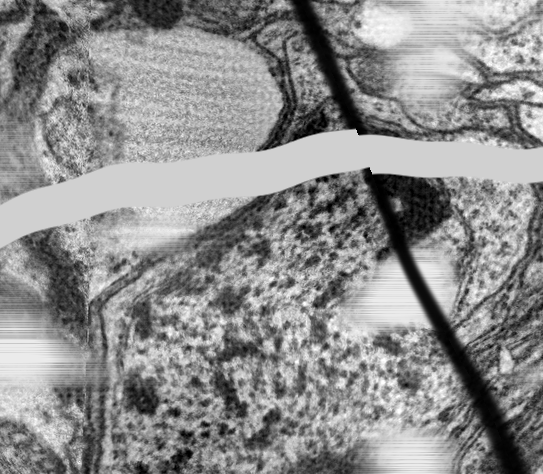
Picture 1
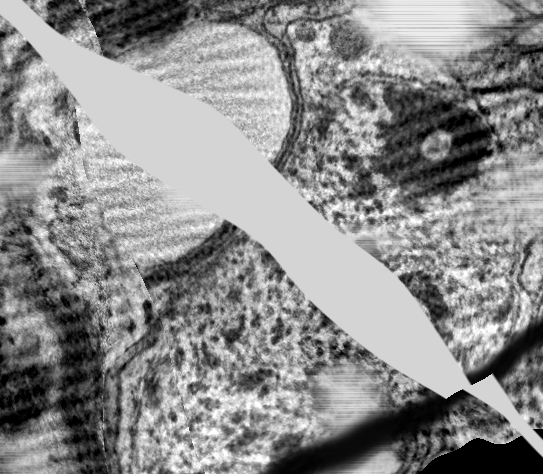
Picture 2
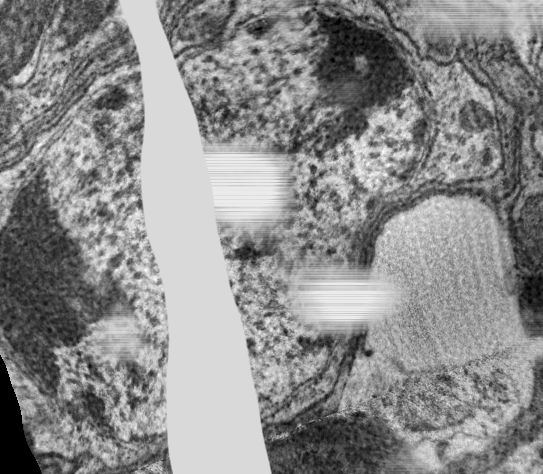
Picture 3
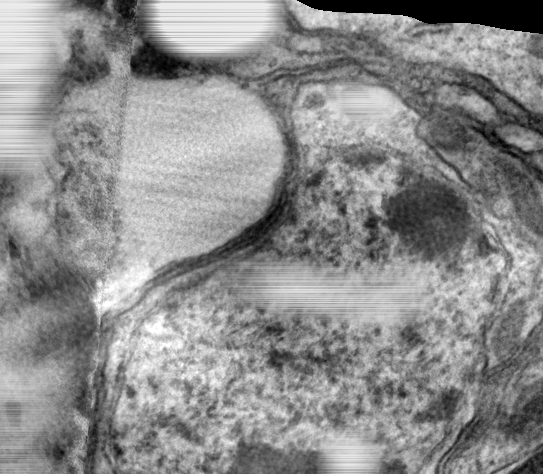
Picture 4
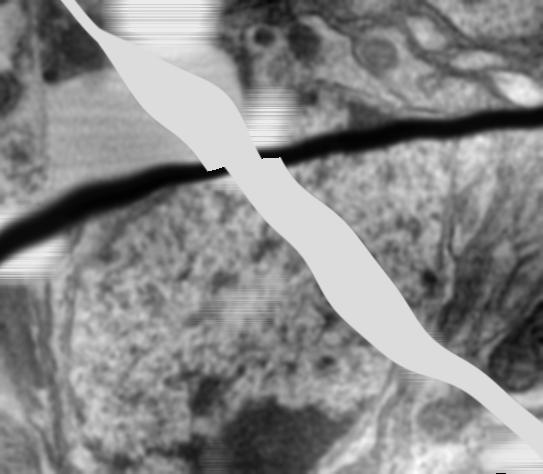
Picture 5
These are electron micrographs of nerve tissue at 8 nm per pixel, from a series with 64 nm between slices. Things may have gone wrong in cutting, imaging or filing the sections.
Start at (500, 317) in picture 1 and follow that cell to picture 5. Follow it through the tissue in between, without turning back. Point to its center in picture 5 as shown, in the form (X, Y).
(471, 213)

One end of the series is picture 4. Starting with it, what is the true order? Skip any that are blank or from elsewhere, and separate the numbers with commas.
4, 3, 5, 2, 1

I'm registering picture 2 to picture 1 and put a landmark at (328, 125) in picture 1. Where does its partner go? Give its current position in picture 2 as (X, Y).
(335, 129)

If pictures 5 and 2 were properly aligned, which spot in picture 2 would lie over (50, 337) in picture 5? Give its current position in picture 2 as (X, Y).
(116, 438)

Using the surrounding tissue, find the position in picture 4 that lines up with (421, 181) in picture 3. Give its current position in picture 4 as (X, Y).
(308, 165)

